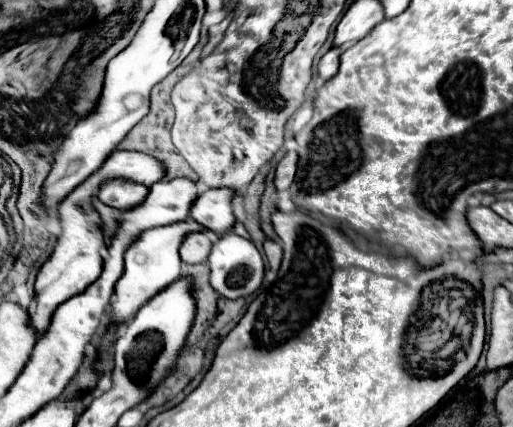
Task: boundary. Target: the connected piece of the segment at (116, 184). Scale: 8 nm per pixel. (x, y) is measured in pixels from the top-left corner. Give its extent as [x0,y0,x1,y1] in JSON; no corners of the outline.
[97,178,149,210]

